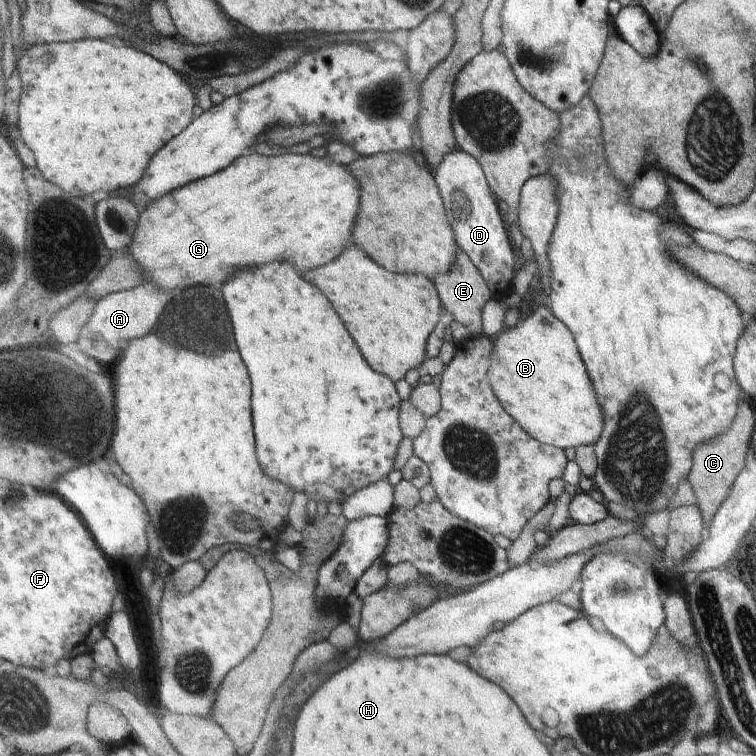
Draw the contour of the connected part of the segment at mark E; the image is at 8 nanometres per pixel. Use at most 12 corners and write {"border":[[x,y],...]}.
{"border":[[463,249],[451,270],[433,281],[446,310],[484,332],[492,292]]}

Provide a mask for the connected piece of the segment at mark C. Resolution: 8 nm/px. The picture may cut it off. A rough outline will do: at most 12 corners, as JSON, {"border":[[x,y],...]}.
{"border":[[738,402],[730,427],[692,453],[687,481],[705,527],[743,470],[754,426]]}

